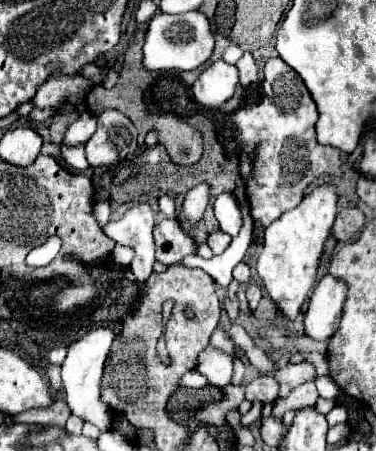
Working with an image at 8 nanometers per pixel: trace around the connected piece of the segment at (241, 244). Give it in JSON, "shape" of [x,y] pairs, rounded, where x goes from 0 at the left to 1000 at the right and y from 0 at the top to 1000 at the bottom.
{"shape":[[[646,439],[646,452],[641,452],[641,479],[646,479],[646,501],[641,501],[641,514],[614,532],[609,550],[588,563],[588,568],[572,568],[561,576],[545,576],[535,568],[519,563],[519,590],[545,599],[556,612],[566,612],[566,621],[582,630],[582,634],[609,634],[620,612],[620,594],[646,576],[662,541],[668,541],[668,528],[673,528],[673,483],[668,483],[668,466],[662,466],[662,448],[657,439]]]}

